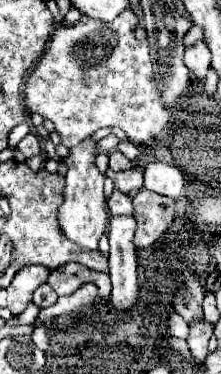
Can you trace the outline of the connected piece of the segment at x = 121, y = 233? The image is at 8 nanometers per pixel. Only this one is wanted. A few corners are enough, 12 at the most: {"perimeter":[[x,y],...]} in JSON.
{"perimeter":[[135,218],[109,220],[111,304],[137,304]]}

